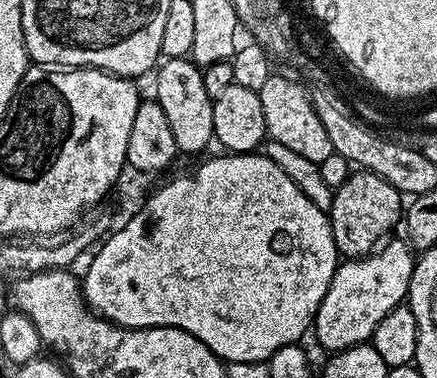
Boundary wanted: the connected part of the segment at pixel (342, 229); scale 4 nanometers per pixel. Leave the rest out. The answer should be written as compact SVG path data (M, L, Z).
M357 169L349 173L345 182L334 190L332 206L326 213L332 226L337 255L348 260L365 258L381 245L385 236L393 233L391 230L395 228L399 218L401 221L402 196L396 191L394 184L386 184L382 176L374 176L374 172L369 170Z

